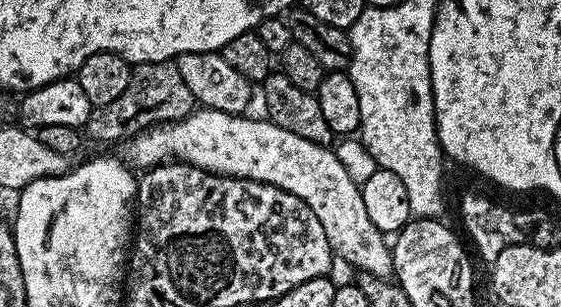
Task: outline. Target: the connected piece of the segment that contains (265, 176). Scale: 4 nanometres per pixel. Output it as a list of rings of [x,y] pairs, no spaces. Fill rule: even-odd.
[[[200,107],[176,124],[160,124],[131,137],[125,144],[126,163],[132,169],[146,170],[154,168],[156,164],[166,164],[176,160],[192,164],[194,168],[204,168],[206,172],[213,172],[217,176],[237,176],[241,180],[260,180],[262,184],[272,184],[274,188],[280,188],[301,198],[301,202],[305,202],[309,210],[317,214],[317,222],[321,222],[321,227],[325,229],[325,238],[329,238],[329,246],[338,259],[340,256],[345,263],[352,264],[359,272],[368,272],[382,280],[388,279],[396,271],[391,257],[392,245],[388,237],[369,220],[362,198],[362,187],[349,178],[345,167],[338,161],[337,152],[317,142],[309,142],[309,138],[289,134],[289,130],[281,130],[281,126],[272,124],[266,118],[250,120],[249,117],[250,115],[247,114],[234,116],[225,114],[221,110]]]

